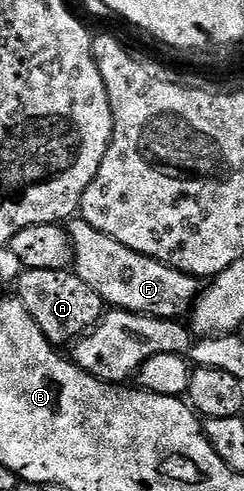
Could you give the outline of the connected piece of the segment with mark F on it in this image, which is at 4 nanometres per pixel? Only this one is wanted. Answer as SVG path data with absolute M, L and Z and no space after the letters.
M81 217L69 220L68 230L70 242L74 245L72 270L80 277L80 281L84 281L84 285L89 285L90 288L96 289L96 293L100 293L103 304L120 311L131 311L137 315L151 315L154 319L172 320L185 316L193 308L194 301L200 294L199 280L195 276L186 275L185 272L177 271L160 261L149 259L147 255L136 253L128 249L128 245L120 245L120 241L108 237L108 233L100 233L100 229L92 229L92 225L88 225Z

